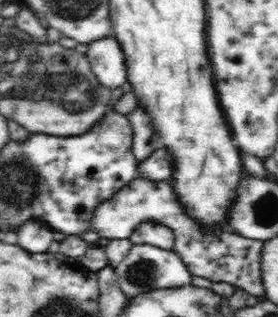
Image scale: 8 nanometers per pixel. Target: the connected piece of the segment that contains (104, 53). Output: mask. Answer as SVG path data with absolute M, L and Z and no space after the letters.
M114 36L87 44L86 57L97 80L107 88L119 88L127 78L124 52Z

